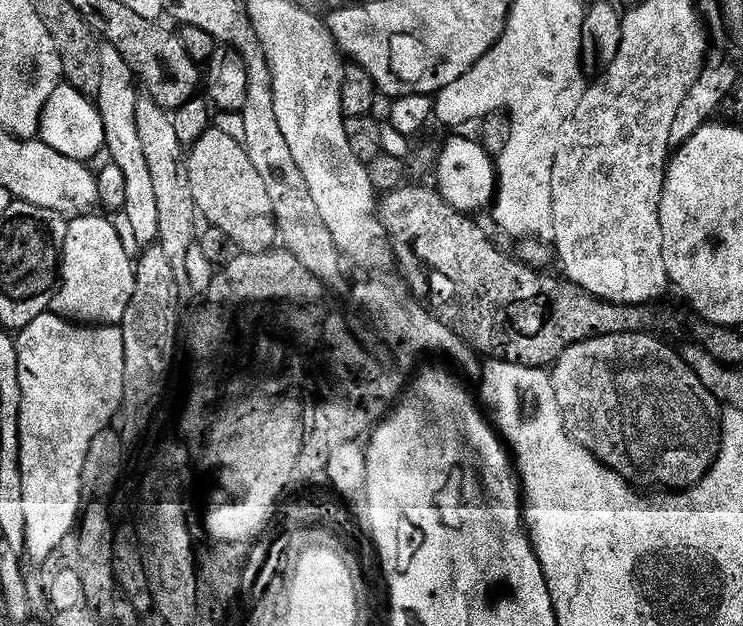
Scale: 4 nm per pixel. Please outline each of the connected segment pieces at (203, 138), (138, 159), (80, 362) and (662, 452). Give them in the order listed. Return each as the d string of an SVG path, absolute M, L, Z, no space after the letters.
M209 127L196 139L186 152L188 177L190 178L190 194L194 194L196 211L204 216L211 227L222 230L232 239L237 249L245 252L264 252L271 249L278 240L276 217L272 215L270 194L266 191L266 182L262 182L262 174L254 170L254 162L250 162L250 154L244 149L243 143L234 141L215 127Z
M104 42L100 48L100 100L98 99L98 107L100 117L104 123L104 148L109 152L111 163L118 166L118 170L122 170L122 178L126 182L126 202L122 211L130 218L131 229L134 230L134 238L137 245L148 246L156 240L158 232L158 201L154 195L154 182L150 179L150 168L146 166L146 154L142 150L142 138L138 134L138 126L136 125L136 101L138 93L132 86L134 84L134 73L132 66L124 61L122 54L118 54L118 50L114 45Z
M45 312L19 329L15 342L20 383L18 434L22 514L26 522L24 550L36 562L43 562L61 547L68 535L68 539L73 535L82 510L80 472L84 468L84 455L94 434L105 431L104 423L117 415L123 390L123 334L117 325L81 326Z
M630 332L628 334L606 334L598 338L590 338L586 342L578 342L574 346L570 346L566 350L566 354L562 354L562 358L556 360L551 369L553 372L550 387L556 395L560 413L564 416L564 428L569 436L579 442L583 448L590 450L607 468L617 472L623 480L627 480L629 484L640 490L693 488L712 469L720 453L722 418L724 417L722 405L718 398L714 398L714 394L710 394L710 390L706 390L706 386L702 386L698 374L694 374L694 370L690 370L690 366L686 366L683 355L677 349L675 352L670 345L663 344L662 341L656 339L660 338L647 332Z

